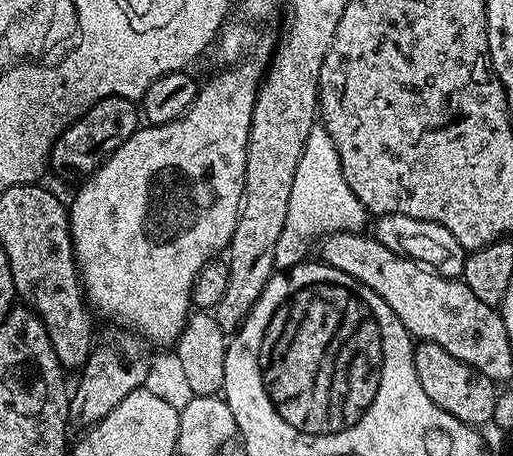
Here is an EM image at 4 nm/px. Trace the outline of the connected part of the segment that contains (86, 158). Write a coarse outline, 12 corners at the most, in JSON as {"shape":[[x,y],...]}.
{"shape":[[107,97],[52,144],[51,172],[93,173],[136,133],[137,102]]}

